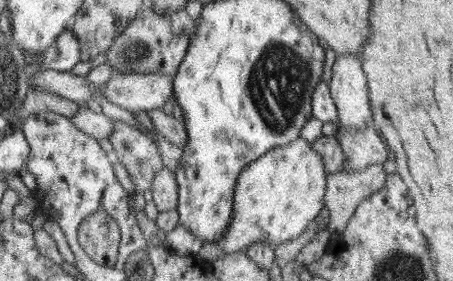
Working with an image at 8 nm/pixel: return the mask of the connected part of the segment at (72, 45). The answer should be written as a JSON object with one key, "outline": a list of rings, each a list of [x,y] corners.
{"outline":[[[66,27],[51,47],[47,47],[40,53],[36,53],[36,55],[31,55],[29,51],[25,51],[21,47],[18,48],[25,58],[25,64],[30,65],[35,60],[47,70],[69,72],[76,63],[82,60],[80,57],[82,51],[71,27]]]}

